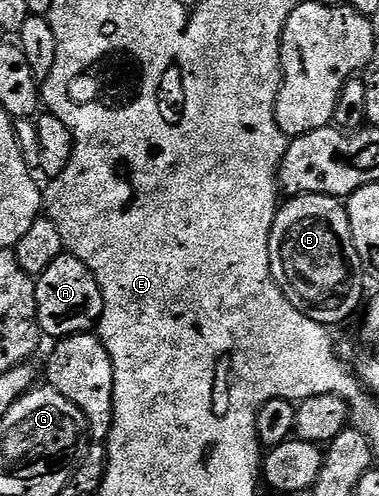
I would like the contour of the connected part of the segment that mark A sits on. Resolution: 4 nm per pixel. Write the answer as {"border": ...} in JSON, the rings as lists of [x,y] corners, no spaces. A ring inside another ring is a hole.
{"border":[[[63,255],[54,258],[36,282],[36,320],[45,337],[63,338],[80,332],[92,332],[104,315],[102,290],[92,271],[76,256]]]}

